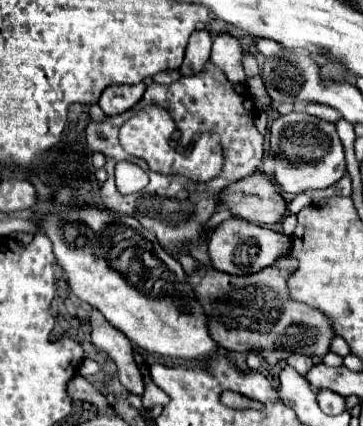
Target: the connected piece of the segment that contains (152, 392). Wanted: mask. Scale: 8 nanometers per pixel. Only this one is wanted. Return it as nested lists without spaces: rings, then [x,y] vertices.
[[[145,381],[145,393],[143,393],[143,405],[147,407],[147,409],[153,409],[155,405],[167,405],[167,401],[169,401],[169,395],[163,391],[163,389],[159,389],[153,381]]]

